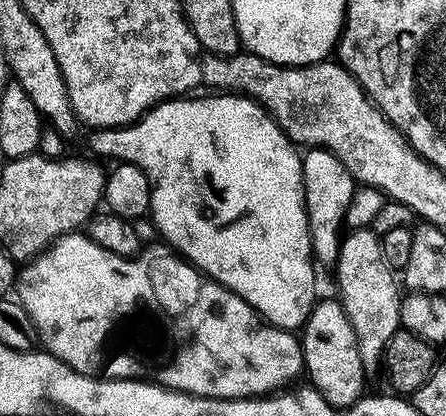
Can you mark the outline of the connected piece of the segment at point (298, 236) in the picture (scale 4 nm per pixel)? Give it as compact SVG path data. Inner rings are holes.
M207 94L204 100L195 99L199 98L166 100L163 104L158 104L152 112L147 113L138 124L133 124L129 128L99 130L92 135L95 137L91 140L91 148L97 155L112 156L115 160L124 160L127 163L121 165L115 173L112 171L107 177L106 207L111 207L108 208L110 215L120 216L132 222L144 219L150 213L159 228L160 237L187 263L194 264L207 279L240 296L268 325L288 330L302 329L317 305L317 297L315 298L317 261L311 250L311 227L303 189L303 161L300 149L281 131L277 121L258 102L250 100L248 96Z

